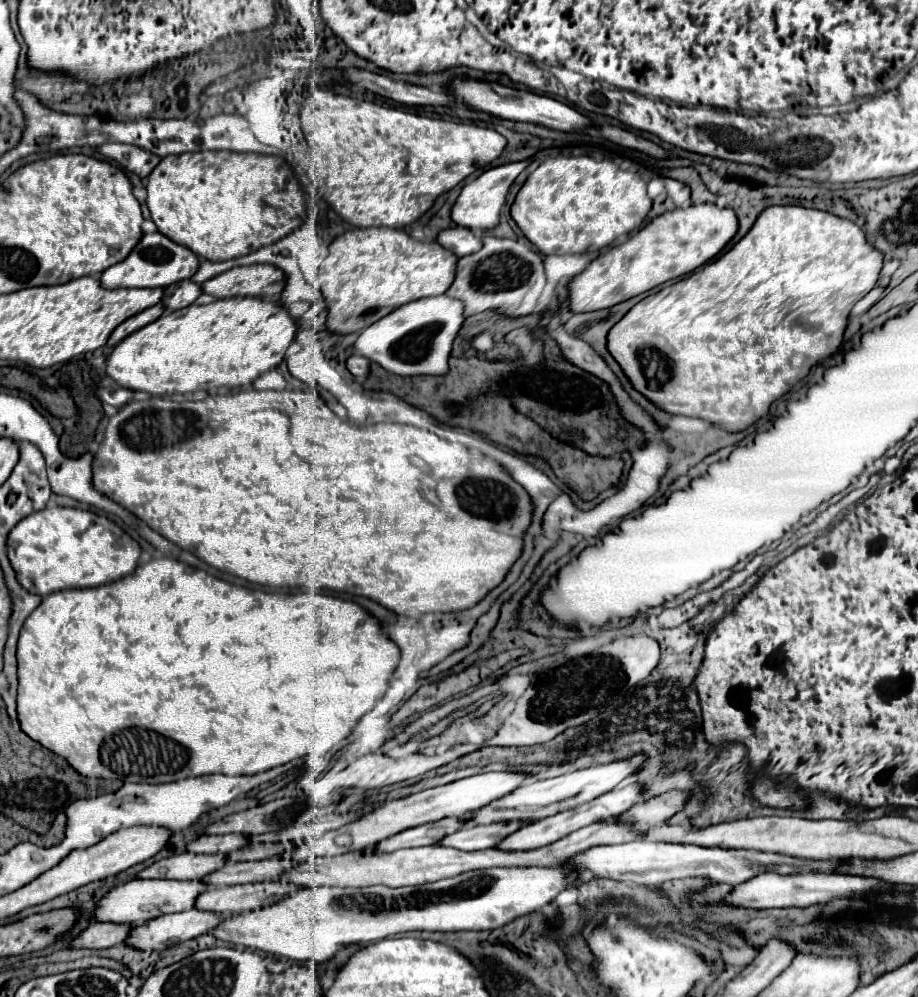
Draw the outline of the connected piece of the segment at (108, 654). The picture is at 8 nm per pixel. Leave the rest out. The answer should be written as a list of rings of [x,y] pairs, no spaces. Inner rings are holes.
[[[152,558],[146,564],[140,564],[132,574],[114,580],[110,584],[104,586],[96,586],[96,588],[74,588],[74,590],[60,590],[60,592],[52,592],[48,596],[42,598],[40,606],[26,618],[26,624],[22,626],[20,638],[18,638],[18,698],[16,698],[16,712],[18,712],[18,722],[22,732],[26,732],[32,740],[40,742],[44,748],[48,748],[50,752],[66,758],[70,762],[70,766],[74,766],[82,776],[92,776],[92,778],[116,778],[122,782],[144,782],[144,784],[160,784],[160,782],[174,782],[174,780],[182,780],[182,778],[190,778],[190,776],[202,776],[202,774],[228,774],[228,776],[240,776],[240,774],[258,774],[264,770],[270,770],[274,766],[286,764],[294,758],[306,756],[310,752],[318,752],[318,754],[326,754],[332,746],[336,746],[340,740],[344,740],[352,728],[356,726],[356,722],[374,708],[374,704],[378,702],[378,698],[384,694],[384,690],[388,688],[388,678],[392,676],[398,658],[400,658],[400,650],[398,646],[386,638],[384,630],[380,628],[380,624],[376,622],[374,616],[370,616],[364,608],[360,608],[354,602],[344,602],[344,599],[328,595],[320,592],[298,592],[298,594],[270,594],[270,592],[250,592],[232,584],[226,584],[224,580],[218,580],[198,568],[192,568],[176,558]]]

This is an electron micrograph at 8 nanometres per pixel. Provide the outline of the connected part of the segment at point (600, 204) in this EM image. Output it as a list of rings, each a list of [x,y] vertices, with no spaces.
[[[570,145],[566,151],[542,162],[520,188],[514,204],[512,218],[524,232],[524,236],[542,252],[542,254],[570,254],[570,252],[594,252],[610,246],[618,236],[632,232],[642,224],[646,214],[652,208],[652,200],[648,198],[646,175],[639,173],[641,168],[637,162],[619,153],[604,148],[593,149],[584,145]]]

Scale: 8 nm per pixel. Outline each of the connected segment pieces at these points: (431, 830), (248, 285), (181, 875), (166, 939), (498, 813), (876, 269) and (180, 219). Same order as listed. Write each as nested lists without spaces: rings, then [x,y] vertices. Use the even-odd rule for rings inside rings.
[[[444,818],[444,820],[436,820],[430,824],[422,824],[416,828],[408,828],[392,838],[386,838],[382,842],[376,844],[378,852],[394,852],[400,848],[418,848],[418,846],[430,846],[436,844],[438,840],[442,840],[444,836],[456,832],[458,828],[462,828],[466,822],[462,818]]]
[[[252,264],[238,266],[228,272],[222,272],[206,284],[202,290],[214,298],[232,298],[232,296],[270,296],[284,290],[286,278],[284,272],[272,264]]]
[[[178,854],[164,860],[158,860],[136,874],[136,878],[160,878],[160,880],[200,880],[202,876],[224,866],[222,854]]]
[[[190,908],[186,912],[158,916],[142,926],[134,926],[124,944],[138,950],[166,950],[184,940],[208,934],[218,922],[218,916]]]
[[[636,754],[636,756],[630,756],[626,760],[606,764],[606,766],[594,766],[594,768],[572,772],[572,774],[562,774],[562,776],[556,776],[556,778],[524,784],[522,788],[508,792],[506,796],[500,796],[498,800],[492,800],[490,804],[486,804],[486,808],[480,808],[478,812],[468,814],[466,822],[478,824],[478,826],[486,826],[486,824],[494,824],[494,822],[502,822],[502,824],[532,822],[532,820],[542,820],[542,818],[554,816],[554,814],[564,812],[564,810],[572,810],[578,804],[590,802],[590,800],[610,792],[618,782],[622,782],[626,776],[636,772],[638,766],[642,766],[644,760],[646,760],[644,754]]]
[[[770,206],[758,216],[752,230],[740,242],[736,242],[728,252],[724,252],[716,260],[704,264],[702,268],[694,270],[686,278],[650,294],[642,302],[638,302],[618,324],[612,326],[612,330],[608,332],[608,338],[606,338],[608,340],[606,346],[608,346],[608,352],[612,354],[612,358],[620,364],[622,372],[632,382],[632,388],[638,390],[642,396],[646,396],[660,410],[664,410],[668,414],[702,418],[718,428],[724,428],[726,432],[740,432],[740,430],[748,428],[750,424],[754,424],[760,416],[764,416],[768,412],[770,404],[776,398],[780,398],[782,394],[786,394],[796,382],[800,382],[816,362],[820,362],[822,358],[828,358],[830,354],[834,354],[838,350],[852,306],[876,286],[880,270],[882,270],[882,254],[866,242],[864,232],[856,224],[852,224],[850,220],[844,220],[844,218],[838,218],[834,214],[814,210],[814,208]]]
[[[206,150],[194,154],[170,154],[160,160],[160,164],[148,176],[148,210],[158,232],[170,240],[190,248],[200,258],[212,262],[224,262],[238,256],[246,256],[260,246],[272,244],[292,230],[296,230],[306,220],[304,190],[292,168],[280,156],[266,154],[236,154],[226,150]]]

